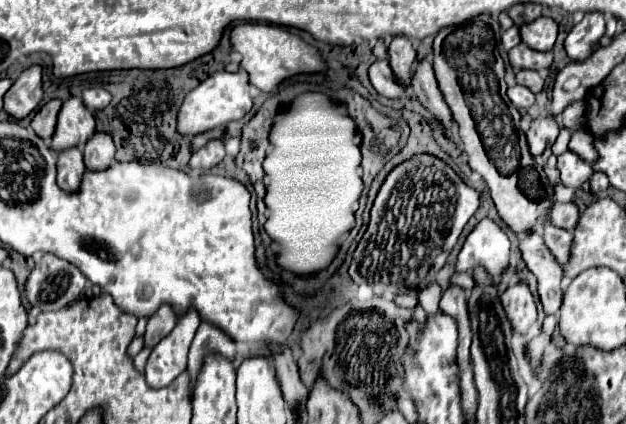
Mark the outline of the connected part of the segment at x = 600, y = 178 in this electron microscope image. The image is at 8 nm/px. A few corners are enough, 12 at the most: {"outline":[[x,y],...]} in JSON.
{"outline":[[595,172],[589,184],[591,192],[607,190],[607,174]]}

